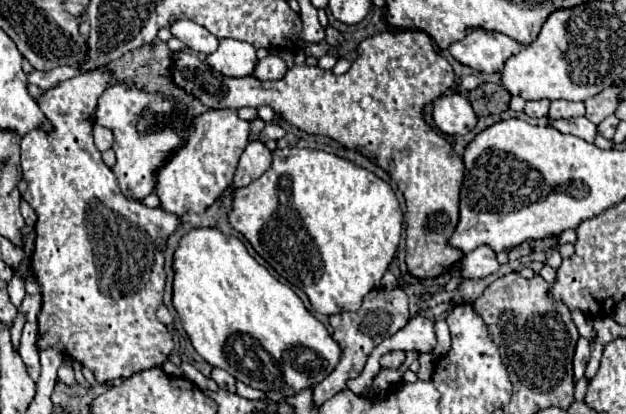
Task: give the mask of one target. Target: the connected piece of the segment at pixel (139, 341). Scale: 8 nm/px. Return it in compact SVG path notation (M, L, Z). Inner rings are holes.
M86 72L86 74L78 74L74 78L68 78L64 82L58 82L56 86L52 86L52 90L44 90L40 94L40 98L36 100L40 110L44 112L46 120L52 124L52 130L30 130L28 134L22 136L20 142L20 164L22 164L22 176L28 182L28 192L24 194L26 202L34 208L36 212L36 240L34 240L34 250L30 256L30 270L32 276L36 278L36 282L42 288L42 310L38 314L38 340L36 346L38 350L44 348L56 348L62 354L78 360L82 366L86 366L95 375L95 379L99 383L106 383L114 380L114 378L128 378L134 372L152 368L152 366L160 366L172 352L172 334L166 330L166 326L162 322L156 320L156 310L162 304L162 294L164 294L164 282L166 282L166 274L164 274L164 244L168 240L168 236L178 228L178 216L176 214L168 214L162 208L146 208L142 202L136 200L128 200L116 182L114 172L104 164L102 154L96 150L94 140L92 140L92 126L94 126L94 118L96 118L96 102L106 90L108 84L108 74L104 72ZM92 244L102 244L102 256L96 258Z

